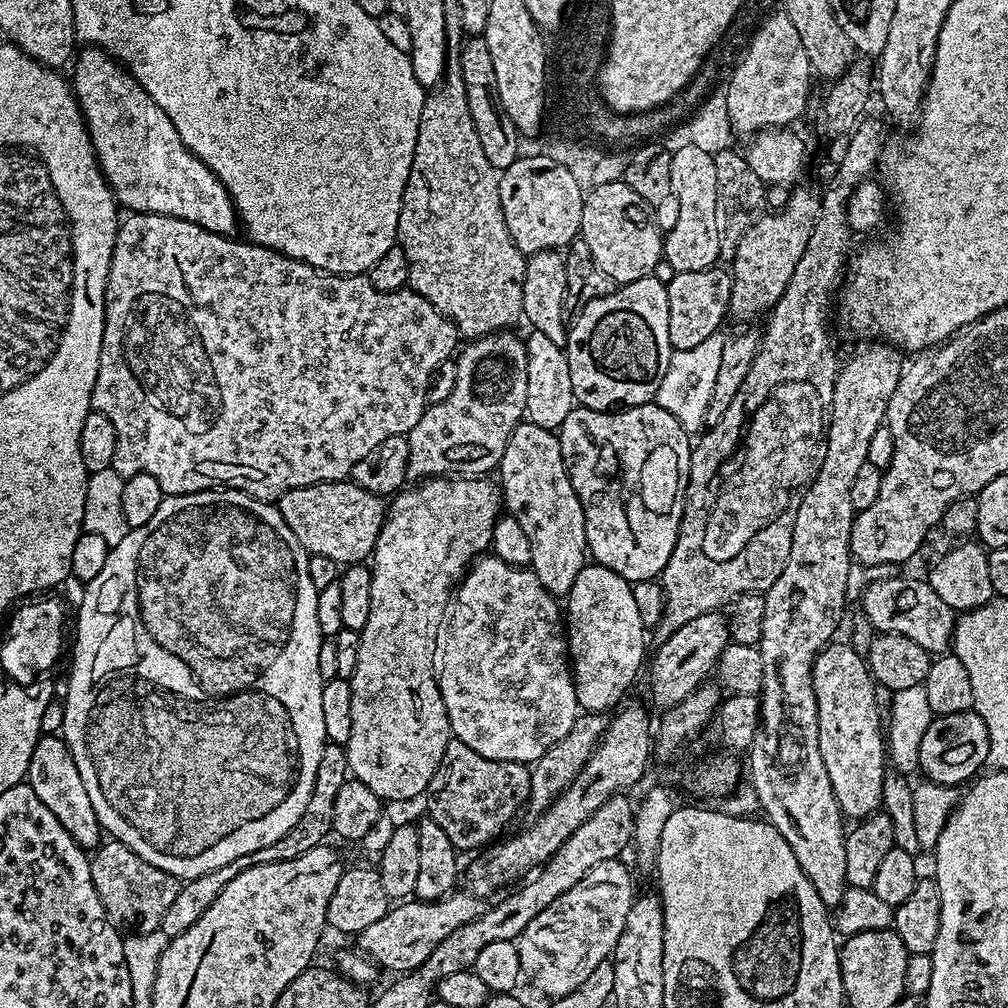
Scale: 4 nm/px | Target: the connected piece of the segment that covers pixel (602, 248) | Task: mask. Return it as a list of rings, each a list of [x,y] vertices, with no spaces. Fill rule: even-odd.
[[[623,179],[595,186],[591,191],[584,198],[579,239],[584,240],[586,246],[590,246],[594,262],[598,262],[601,270],[617,285],[629,284],[643,276],[653,275],[664,255],[664,236],[654,222],[650,206],[635,190],[630,190],[630,186]]]

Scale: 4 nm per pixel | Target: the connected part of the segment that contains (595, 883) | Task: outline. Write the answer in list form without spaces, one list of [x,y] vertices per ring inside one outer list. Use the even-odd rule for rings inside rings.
[[[620,858],[594,866],[577,885],[571,886],[570,890],[546,906],[515,939],[523,975],[527,979],[529,976],[533,986],[538,991],[545,992],[545,997],[565,996],[578,990],[578,986],[582,986],[582,982],[590,978],[594,966],[611,957],[618,938],[626,926],[626,914],[630,914],[630,906],[634,899],[632,876],[628,873],[628,868],[629,865]]]

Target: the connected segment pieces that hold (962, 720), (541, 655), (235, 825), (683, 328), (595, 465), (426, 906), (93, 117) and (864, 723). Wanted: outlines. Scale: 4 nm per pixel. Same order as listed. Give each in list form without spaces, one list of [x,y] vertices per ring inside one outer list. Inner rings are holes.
[[[975,710],[938,716],[926,726],[926,734],[922,734],[919,771],[925,772],[928,775],[925,777],[934,784],[967,785],[981,771],[979,768],[988,764],[989,750],[988,727]]]
[[[491,554],[481,555],[464,573],[464,579],[455,589],[454,603],[450,608],[450,623],[447,625],[446,635],[442,640],[442,651],[438,656],[440,693],[446,706],[446,714],[450,718],[453,737],[466,742],[466,746],[470,746],[470,750],[478,750],[478,754],[482,754],[484,758],[531,766],[538,758],[542,758],[542,754],[546,754],[546,750],[550,750],[550,746],[554,746],[554,742],[566,738],[566,734],[570,734],[570,726],[574,726],[581,706],[576,697],[576,682],[572,679],[572,666],[566,639],[566,620],[562,615],[561,605],[559,608],[556,604],[559,604],[557,597],[550,595],[546,586],[542,586],[542,582],[538,582],[531,567],[510,566],[506,562],[502,562],[502,558]]]
[[[233,488],[209,490],[206,492],[191,492],[181,496],[165,496],[162,506],[154,513],[154,518],[146,522],[146,526],[129,528],[122,542],[110,547],[106,564],[98,576],[86,584],[84,597],[80,600],[80,617],[76,620],[76,649],[72,652],[72,677],[68,680],[68,697],[63,697],[65,722],[62,729],[62,739],[67,744],[74,758],[74,766],[78,766],[78,774],[82,774],[82,786],[86,786],[86,794],[90,794],[90,806],[94,806],[94,814],[98,818],[101,829],[111,839],[121,840],[138,858],[150,862],[150,866],[158,866],[158,870],[166,870],[166,874],[175,876],[177,880],[193,880],[202,874],[210,874],[210,870],[218,870],[218,866],[226,866],[246,854],[254,854],[282,838],[302,818],[302,810],[306,810],[306,802],[310,802],[310,794],[314,786],[314,774],[318,770],[318,758],[322,758],[322,750],[326,743],[324,727],[322,726],[322,690],[324,681],[319,676],[318,654],[322,641],[318,630],[318,598],[314,582],[310,582],[308,569],[309,552],[294,538],[294,530],[286,526],[279,507],[266,500],[256,500]]]
[[[713,266],[706,270],[677,272],[673,280],[667,281],[668,305],[670,306],[670,342],[675,351],[694,350],[706,338],[721,331],[720,323],[729,315],[731,298],[731,271]]]
[[[649,402],[607,412],[576,406],[566,415],[558,435],[574,494],[578,494],[578,502],[582,502],[591,559],[629,582],[656,580],[666,562],[670,562],[684,513],[684,491],[688,488],[694,447],[689,433],[684,431],[674,414],[666,414],[666,410]]]
[[[463,890],[452,892],[440,900],[426,901],[412,898],[389,907],[388,913],[378,918],[378,922],[366,926],[366,930],[358,934],[360,940],[358,948],[383,971],[385,968],[388,972],[394,972],[392,974],[408,973],[422,965],[422,962],[430,956],[430,952],[438,946],[438,942],[449,937],[464,923],[474,922],[485,909],[486,902],[482,897]]]
[[[81,47],[75,57],[75,64],[76,73],[70,76],[70,83],[76,93],[76,101],[80,104],[80,112],[84,115],[84,125],[88,127],[96,160],[104,177],[112,185],[117,205],[121,209],[128,208],[124,210],[129,213],[153,212],[182,218],[186,222],[194,222],[206,230],[216,232],[219,236],[232,236],[235,228],[238,228],[238,217],[226,186],[222,186],[219,178],[184,145],[166,110],[162,110],[162,106],[158,106],[158,102],[154,102],[154,98],[146,94],[144,87],[123,63],[109,56],[103,48]]]
[[[833,642],[817,654],[812,667],[812,689],[818,706],[818,750],[822,750],[822,763],[826,766],[826,774],[830,774],[830,786],[840,811],[852,822],[872,815],[884,799],[882,782],[886,771],[886,736],[882,731],[882,716],[880,720],[882,708],[876,702],[877,687],[867,659],[851,643]]]

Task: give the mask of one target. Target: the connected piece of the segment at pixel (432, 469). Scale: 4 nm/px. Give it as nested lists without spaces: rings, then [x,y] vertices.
[[[505,330],[494,332],[490,336],[477,336],[471,342],[459,349],[455,357],[458,366],[458,378],[454,382],[454,390],[450,390],[450,398],[446,398],[437,404],[429,404],[424,409],[422,418],[418,418],[418,426],[409,430],[408,445],[410,446],[410,458],[408,459],[408,480],[419,481],[421,478],[484,478],[489,475],[488,471],[499,469],[500,459],[506,450],[506,442],[510,442],[510,434],[522,423],[527,413],[527,346],[523,339],[515,336],[515,331]]]

